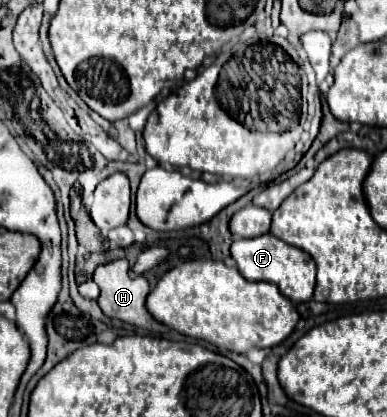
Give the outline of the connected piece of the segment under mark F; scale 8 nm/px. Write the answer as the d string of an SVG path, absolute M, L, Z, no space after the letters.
M263 234L249 240L235 240L231 244L231 256L237 262L239 272L249 282L269 282L279 288L279 292L289 298L293 304L309 302L315 288L315 262L301 248L293 248L273 234Z

